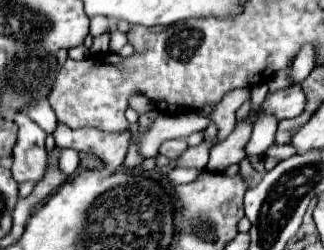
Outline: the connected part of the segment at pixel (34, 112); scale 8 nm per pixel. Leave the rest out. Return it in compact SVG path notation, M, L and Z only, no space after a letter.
M44 100L44 102L38 102L38 104L32 104L28 116L46 132L46 134L52 134L54 128L56 128L56 114L52 112L50 104Z

